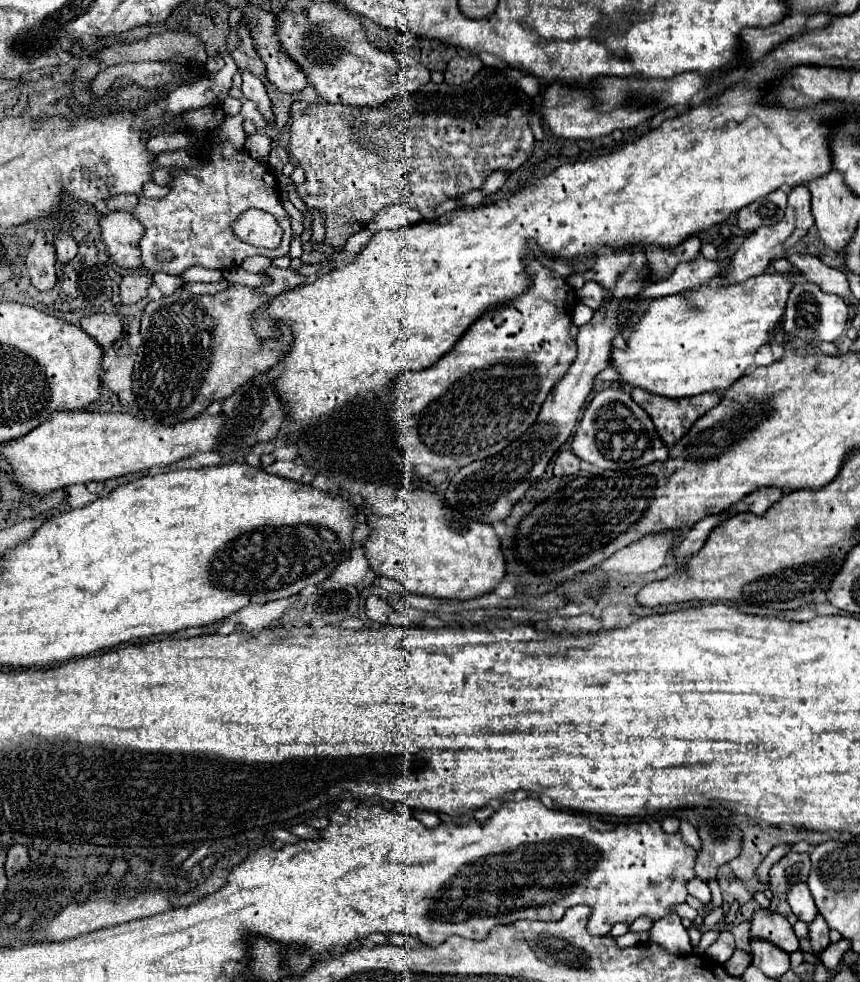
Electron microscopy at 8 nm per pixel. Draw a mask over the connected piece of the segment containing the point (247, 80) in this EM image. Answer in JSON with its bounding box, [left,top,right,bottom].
[239,69,275,125]

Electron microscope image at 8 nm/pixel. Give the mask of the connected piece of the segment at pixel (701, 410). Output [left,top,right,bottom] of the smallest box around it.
[631,389,721,445]

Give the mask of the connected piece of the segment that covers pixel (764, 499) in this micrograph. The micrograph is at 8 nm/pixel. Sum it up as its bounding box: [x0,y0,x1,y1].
[743,487,783,515]

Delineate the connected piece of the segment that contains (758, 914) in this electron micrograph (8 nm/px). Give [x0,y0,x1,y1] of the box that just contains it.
[749,909,799,953]

